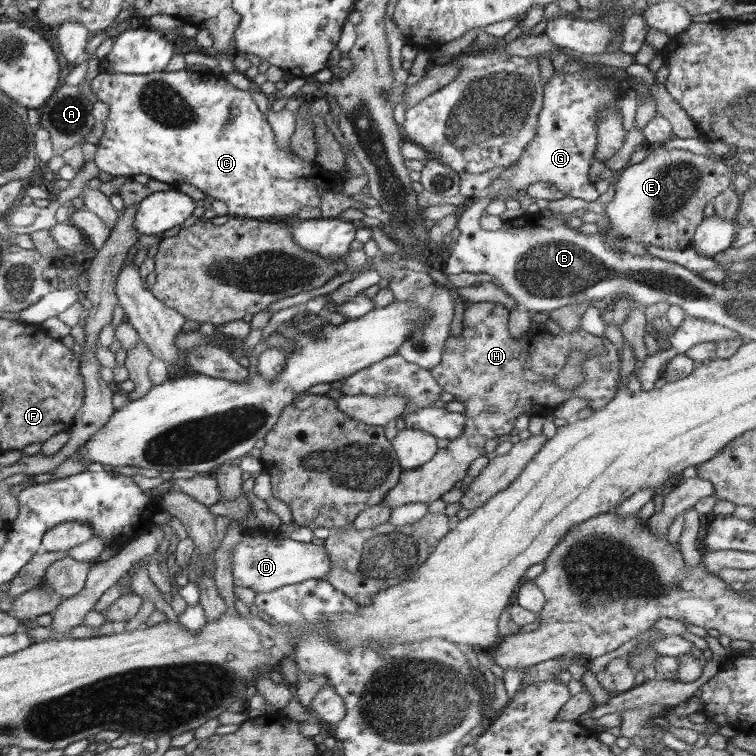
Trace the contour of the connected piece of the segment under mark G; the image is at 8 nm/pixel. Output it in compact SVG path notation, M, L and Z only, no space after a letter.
M554 72L554 76L550 78L550 82L548 84L543 84L543 106L541 110L541 114L539 115L539 127L536 132L535 139L532 140L530 144L528 144L526 150L523 152L523 156L520 156L520 159L517 160L516 163L513 163L510 167L507 167L507 170L504 170L490 186L488 186L487 194L490 196L496 195L496 191L500 189L500 187L506 187L506 189L510 189L512 192L518 192L519 190L528 190L528 186L533 186L536 182L540 181L542 184L554 183L556 188L560 189L560 191L564 191L566 196L571 196L574 198L581 198L582 200L586 200L586 202L596 202L599 200L600 194L596 187L590 183L590 176L588 175L588 170L592 164L592 158L595 156L595 151L598 150L599 138L598 138L598 129L595 128L596 123L596 113L598 113L598 107L604 107L604 105L608 105L608 103L616 103L616 107L618 106L618 101L622 98L622 92L616 92L616 90L612 90L607 85L608 77L600 78L600 80L596 80L596 78L590 78L586 76L584 72L566 72L566 74L562 74L562 72Z

